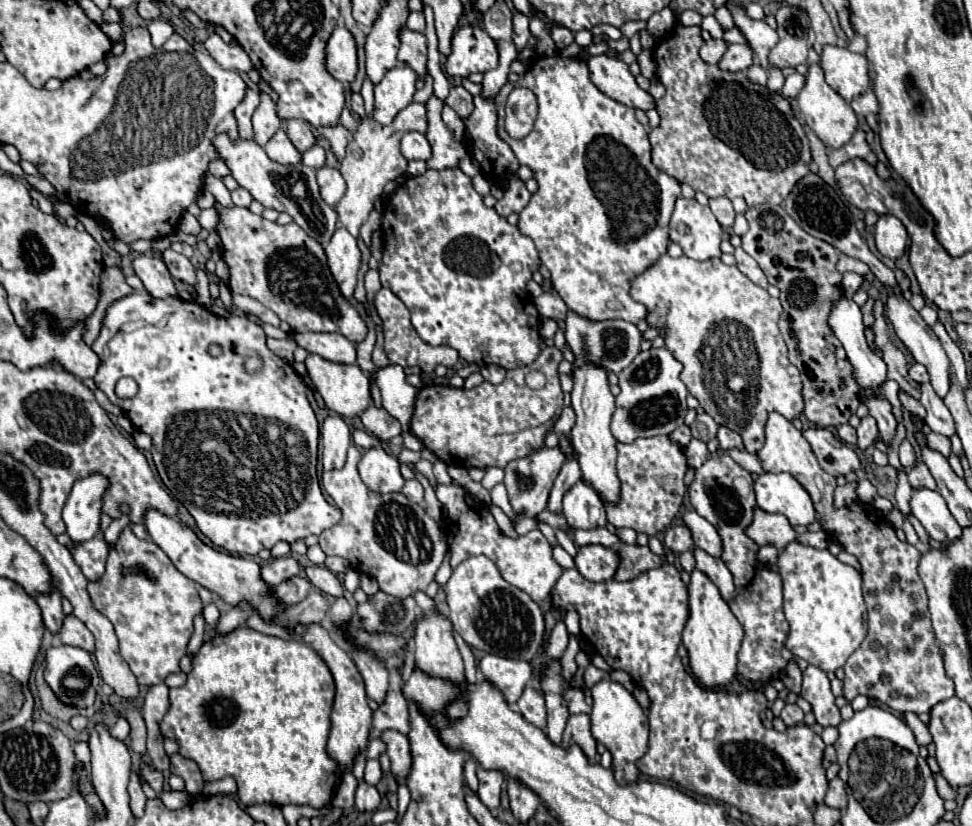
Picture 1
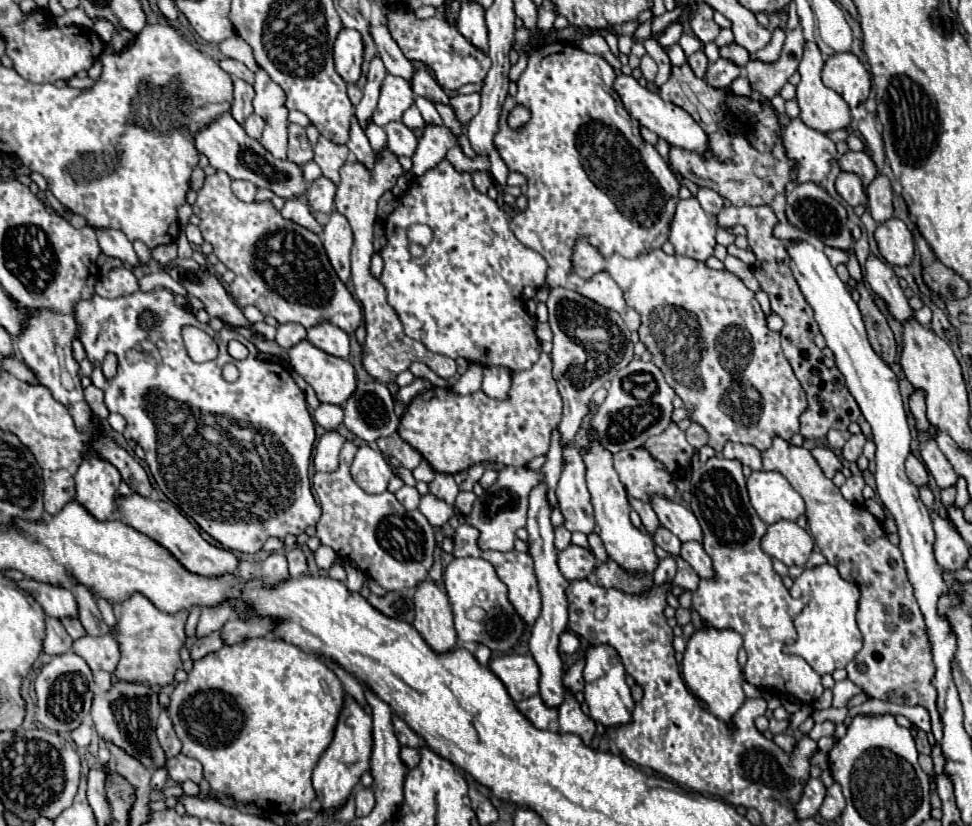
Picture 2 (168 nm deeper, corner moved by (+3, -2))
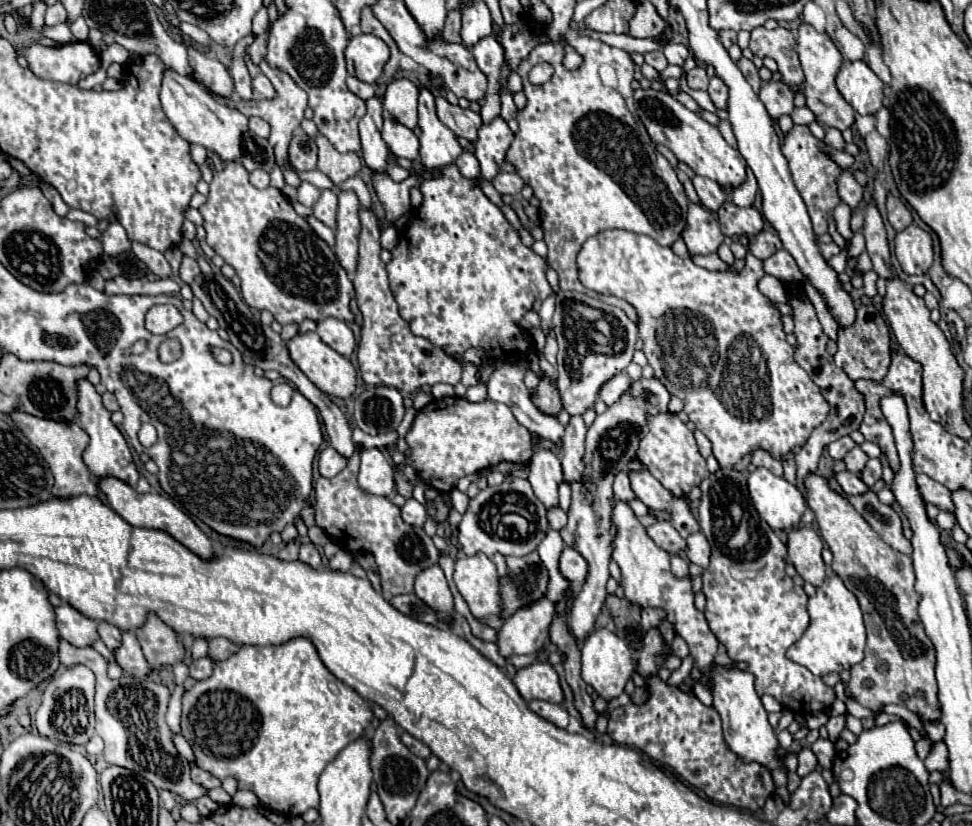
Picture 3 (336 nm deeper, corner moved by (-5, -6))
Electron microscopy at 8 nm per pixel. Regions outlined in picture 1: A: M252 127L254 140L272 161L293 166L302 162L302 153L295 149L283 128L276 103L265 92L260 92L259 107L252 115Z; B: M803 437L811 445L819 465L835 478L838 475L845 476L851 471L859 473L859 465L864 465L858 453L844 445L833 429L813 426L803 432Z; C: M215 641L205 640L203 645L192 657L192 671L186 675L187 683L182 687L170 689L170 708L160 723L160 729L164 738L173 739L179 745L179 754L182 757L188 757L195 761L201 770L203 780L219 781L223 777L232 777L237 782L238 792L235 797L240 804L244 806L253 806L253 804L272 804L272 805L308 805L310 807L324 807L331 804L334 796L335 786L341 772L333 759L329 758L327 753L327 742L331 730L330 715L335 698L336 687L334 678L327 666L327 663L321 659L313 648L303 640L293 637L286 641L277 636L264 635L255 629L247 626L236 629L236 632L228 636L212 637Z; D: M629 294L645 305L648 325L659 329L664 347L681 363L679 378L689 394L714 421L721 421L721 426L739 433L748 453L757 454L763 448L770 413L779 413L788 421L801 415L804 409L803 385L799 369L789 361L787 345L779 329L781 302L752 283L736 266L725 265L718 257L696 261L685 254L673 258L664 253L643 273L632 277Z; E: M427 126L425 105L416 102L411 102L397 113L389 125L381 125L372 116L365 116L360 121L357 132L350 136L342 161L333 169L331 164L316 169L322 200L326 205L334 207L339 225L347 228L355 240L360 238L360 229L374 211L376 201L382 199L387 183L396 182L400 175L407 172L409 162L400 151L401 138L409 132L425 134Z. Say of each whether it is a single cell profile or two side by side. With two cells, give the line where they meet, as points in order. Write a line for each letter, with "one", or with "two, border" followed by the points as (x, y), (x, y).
A: two, border (282, 127), (268, 139), (264, 147)
B: one
C: one
D: one
E: two, border (337, 166), (345, 182), (345, 192), (334, 207)

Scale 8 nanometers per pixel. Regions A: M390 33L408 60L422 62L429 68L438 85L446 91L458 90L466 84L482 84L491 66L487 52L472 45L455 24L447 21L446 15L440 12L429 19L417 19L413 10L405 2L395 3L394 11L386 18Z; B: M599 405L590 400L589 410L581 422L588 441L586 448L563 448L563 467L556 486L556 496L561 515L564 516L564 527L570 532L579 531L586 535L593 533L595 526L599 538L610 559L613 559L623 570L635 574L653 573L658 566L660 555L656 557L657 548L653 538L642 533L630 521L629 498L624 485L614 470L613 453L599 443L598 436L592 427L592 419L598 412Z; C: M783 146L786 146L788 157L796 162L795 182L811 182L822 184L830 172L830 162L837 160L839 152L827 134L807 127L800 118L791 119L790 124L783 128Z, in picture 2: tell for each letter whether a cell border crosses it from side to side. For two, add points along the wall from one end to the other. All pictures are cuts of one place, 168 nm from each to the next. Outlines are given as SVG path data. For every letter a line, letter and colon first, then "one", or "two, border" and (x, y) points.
A: one
B: two, border (579, 448), (578, 451), (585, 466), (585, 483), (593, 507), (596, 525)
C: one

